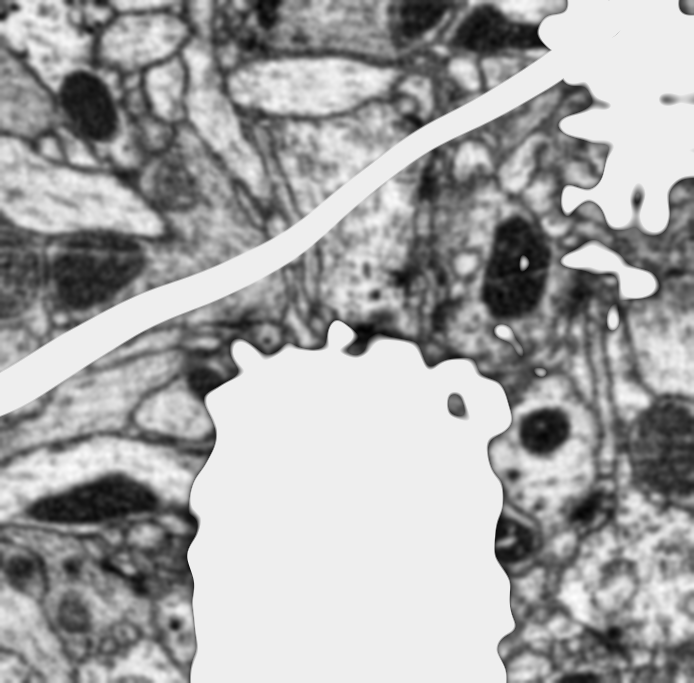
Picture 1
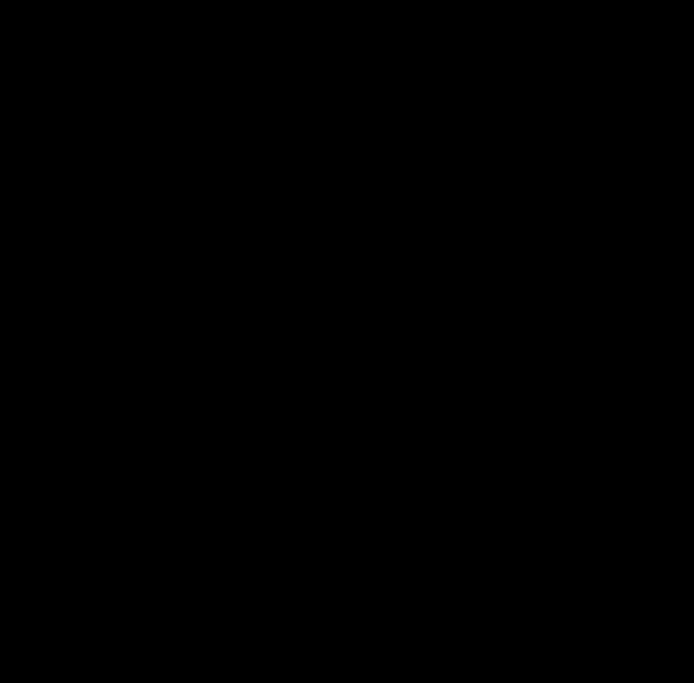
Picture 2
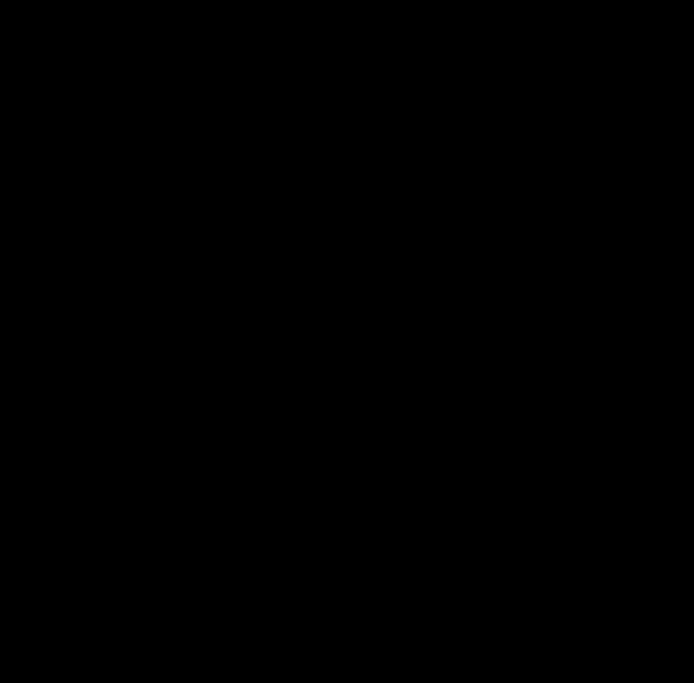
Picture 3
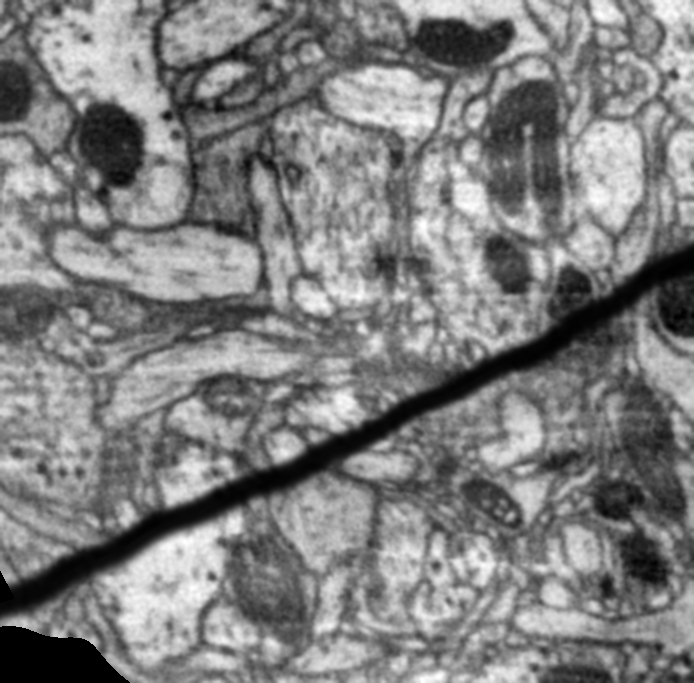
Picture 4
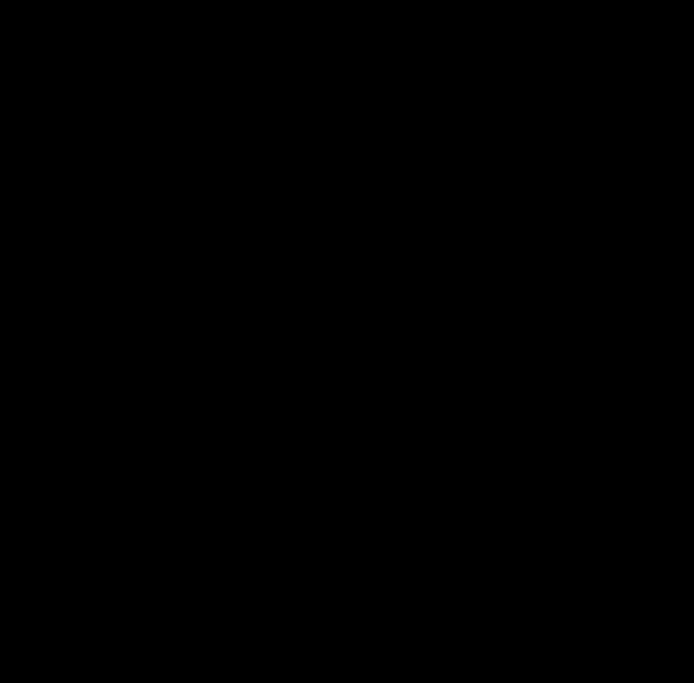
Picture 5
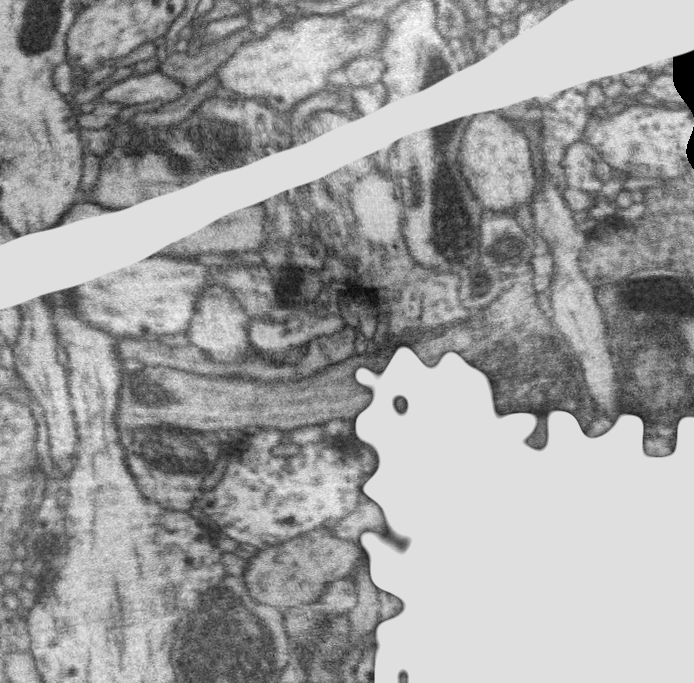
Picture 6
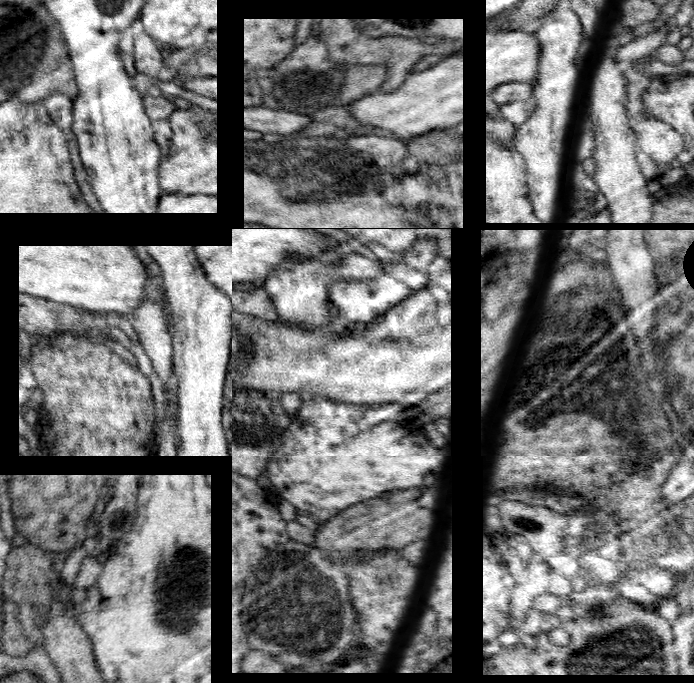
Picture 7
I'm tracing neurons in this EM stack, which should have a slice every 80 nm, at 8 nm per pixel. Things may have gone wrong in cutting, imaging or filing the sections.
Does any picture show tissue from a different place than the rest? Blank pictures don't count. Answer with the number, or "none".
none

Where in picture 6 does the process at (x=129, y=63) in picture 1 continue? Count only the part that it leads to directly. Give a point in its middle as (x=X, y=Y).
(x=146, y=8)

